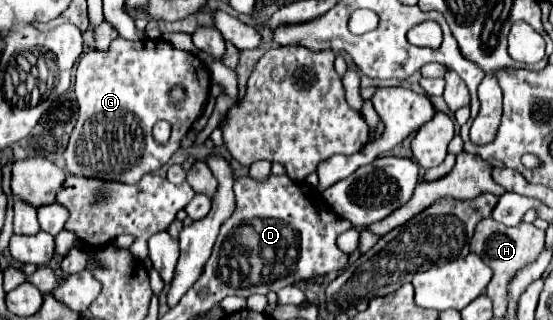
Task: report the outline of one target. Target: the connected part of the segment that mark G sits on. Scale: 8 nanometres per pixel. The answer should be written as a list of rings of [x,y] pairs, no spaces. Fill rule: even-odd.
[[[118,36],[112,40],[108,50],[88,50],[80,56],[74,88],[78,98],[78,122],[70,134],[70,142],[64,152],[68,174],[136,184],[144,174],[160,170],[178,150],[178,140],[192,128],[194,120],[200,116],[210,96],[210,70],[198,56],[176,50],[164,40],[130,42]],[[176,86],[182,86],[186,96],[182,102],[172,104],[170,90]],[[158,120],[166,120],[172,126],[172,136],[166,144],[158,144],[152,136],[152,126]]]

